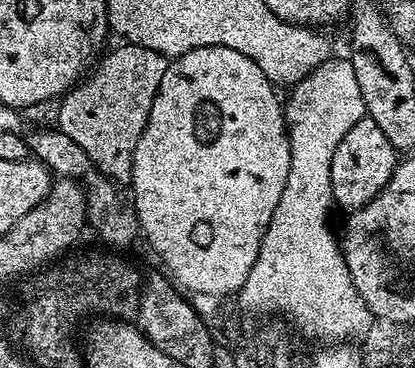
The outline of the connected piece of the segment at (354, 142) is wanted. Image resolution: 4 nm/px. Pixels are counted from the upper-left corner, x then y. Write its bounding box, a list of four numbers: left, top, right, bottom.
[330,116,397,211]

